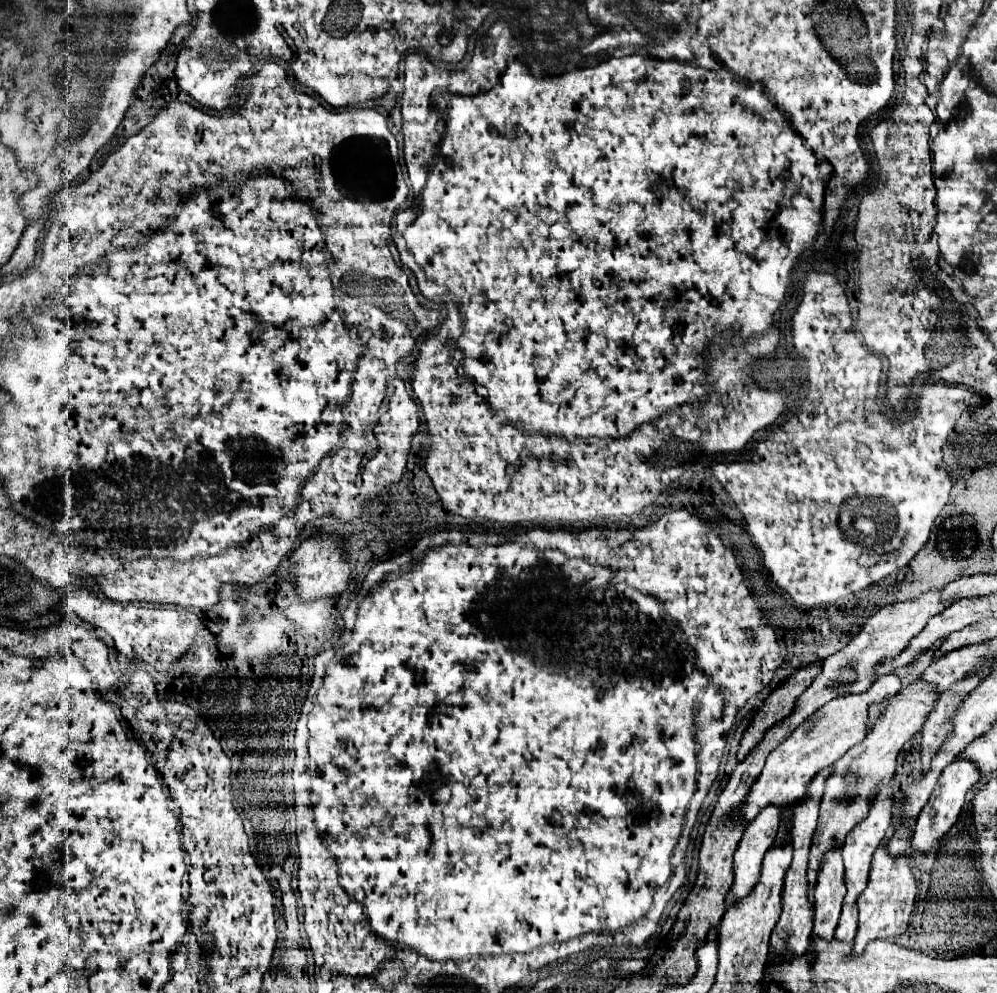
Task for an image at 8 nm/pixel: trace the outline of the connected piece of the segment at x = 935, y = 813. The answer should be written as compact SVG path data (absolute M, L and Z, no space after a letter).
M953 760L941 772L941 778L937 780L937 786L935 786L929 802L923 806L923 810L921 810L919 818L917 818L917 826L915 826L915 834L913 834L913 844L917 846L919 852L931 850L949 832L949 828L955 824L957 816L963 810L963 802L967 798L967 792L979 780L981 780L981 772L977 770L977 766L973 766L973 762L967 762L967 760Z

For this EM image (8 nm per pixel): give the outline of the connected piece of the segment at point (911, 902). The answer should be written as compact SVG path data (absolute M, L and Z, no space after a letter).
M881 842L881 846L873 854L871 862L871 874L869 874L869 886L857 900L859 906L859 930L855 936L853 954L863 952L867 942L871 940L891 940L907 930L909 916L915 910L915 896L917 896L917 880L911 868L909 858L893 858L887 852L887 842Z

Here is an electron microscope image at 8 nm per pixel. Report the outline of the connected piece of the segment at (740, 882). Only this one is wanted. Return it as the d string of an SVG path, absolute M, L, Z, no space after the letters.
M767 808L745 828L733 860L733 886L727 894L727 906L743 900L759 880L761 862L779 830L779 808Z

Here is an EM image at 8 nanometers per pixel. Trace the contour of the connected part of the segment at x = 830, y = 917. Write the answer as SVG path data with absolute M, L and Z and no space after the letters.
M841 846L825 854L815 882L815 926L813 936L833 938L845 896L845 866L841 862Z

